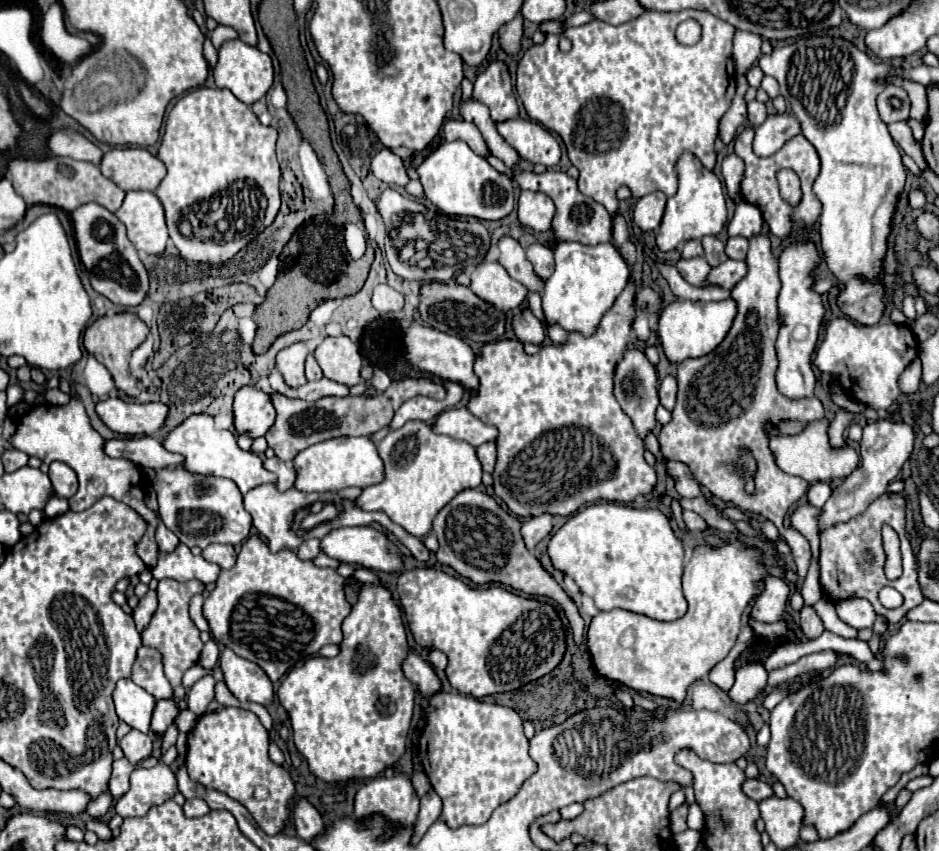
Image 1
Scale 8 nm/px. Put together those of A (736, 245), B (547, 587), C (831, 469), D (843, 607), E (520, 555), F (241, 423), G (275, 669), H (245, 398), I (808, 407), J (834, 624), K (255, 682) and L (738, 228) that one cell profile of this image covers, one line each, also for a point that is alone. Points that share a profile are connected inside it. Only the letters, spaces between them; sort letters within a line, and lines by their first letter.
A
B E
C
D
F H
G
I
J
K
L

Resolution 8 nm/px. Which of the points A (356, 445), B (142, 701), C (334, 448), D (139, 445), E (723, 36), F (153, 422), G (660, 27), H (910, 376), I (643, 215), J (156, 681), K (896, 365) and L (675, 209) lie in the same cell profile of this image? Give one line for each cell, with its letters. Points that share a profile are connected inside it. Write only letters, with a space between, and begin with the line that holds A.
A C
B
D
E G
F
H
I
J
K
L

